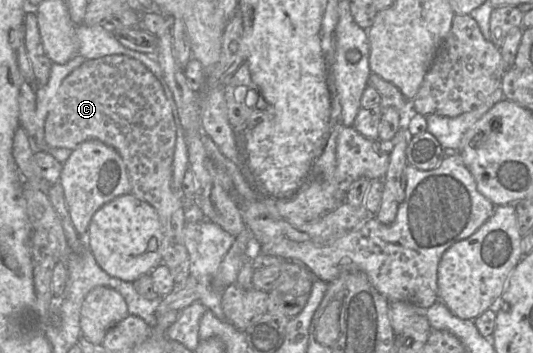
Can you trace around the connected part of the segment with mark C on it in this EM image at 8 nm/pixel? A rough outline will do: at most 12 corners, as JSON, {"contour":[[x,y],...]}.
{"contour":[[123,55],[63,80],[49,148],[90,139],[123,158],[153,206],[162,265],[190,276],[188,222],[173,187],[177,128],[163,78]]}

